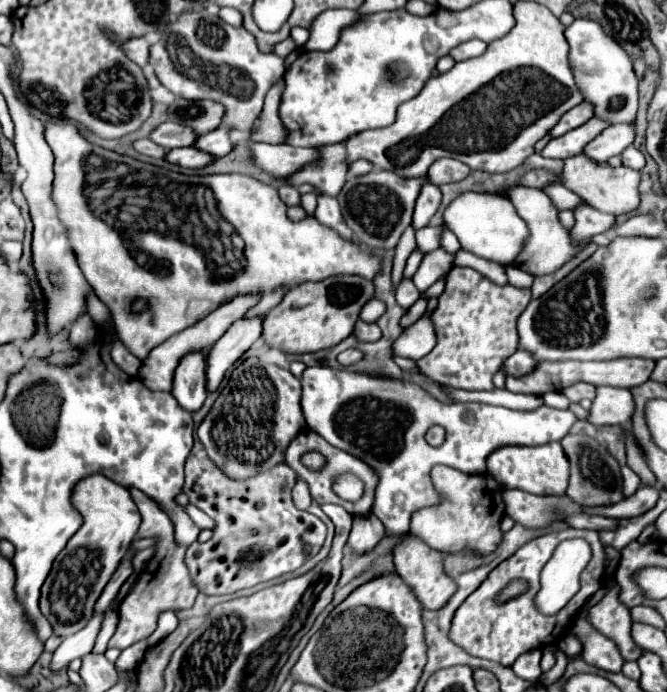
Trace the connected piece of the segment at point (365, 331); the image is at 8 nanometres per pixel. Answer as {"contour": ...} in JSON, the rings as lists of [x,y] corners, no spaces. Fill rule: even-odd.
{"contour":[[[358,321],[358,323],[356,323],[354,335],[356,335],[360,341],[378,341],[378,339],[382,337],[380,327],[378,327],[376,323],[364,323],[364,321]]]}

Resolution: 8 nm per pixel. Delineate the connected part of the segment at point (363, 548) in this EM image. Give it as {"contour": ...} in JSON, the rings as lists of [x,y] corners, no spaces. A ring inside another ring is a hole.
{"contour":[[[374,515],[354,517],[354,525],[352,525],[352,531],[350,531],[350,537],[348,537],[348,545],[356,553],[366,553],[382,537],[384,537],[384,529],[382,529],[382,523],[378,521],[378,517],[374,517]]]}

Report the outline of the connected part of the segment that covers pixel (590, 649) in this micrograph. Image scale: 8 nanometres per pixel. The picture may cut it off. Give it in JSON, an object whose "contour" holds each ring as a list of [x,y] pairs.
{"contour":[[[580,611],[574,619],[570,634],[578,636],[582,641],[582,659],[586,663],[614,673],[622,669],[624,659],[618,651],[618,645],[597,631],[586,619],[584,611]]]}

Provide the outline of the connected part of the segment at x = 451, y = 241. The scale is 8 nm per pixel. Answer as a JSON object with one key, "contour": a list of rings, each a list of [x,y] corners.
{"contour":[[[446,231],[442,235],[442,249],[446,249],[448,253],[458,253],[460,251],[460,243],[458,243],[458,239],[452,231]]]}

